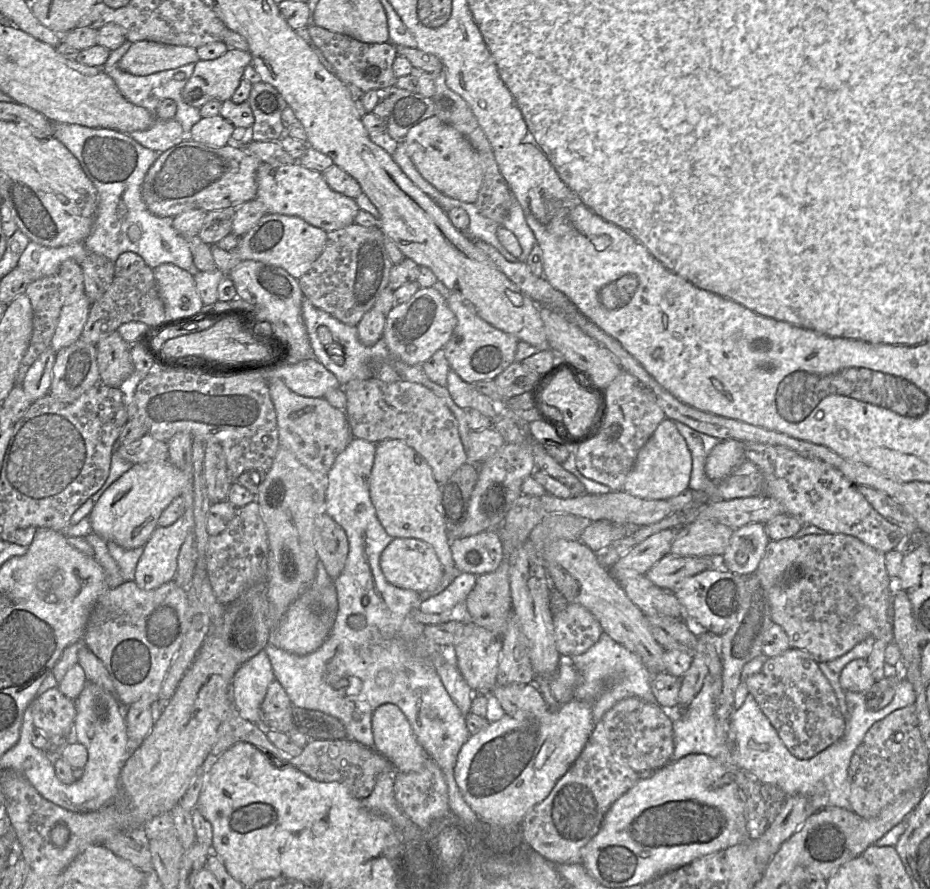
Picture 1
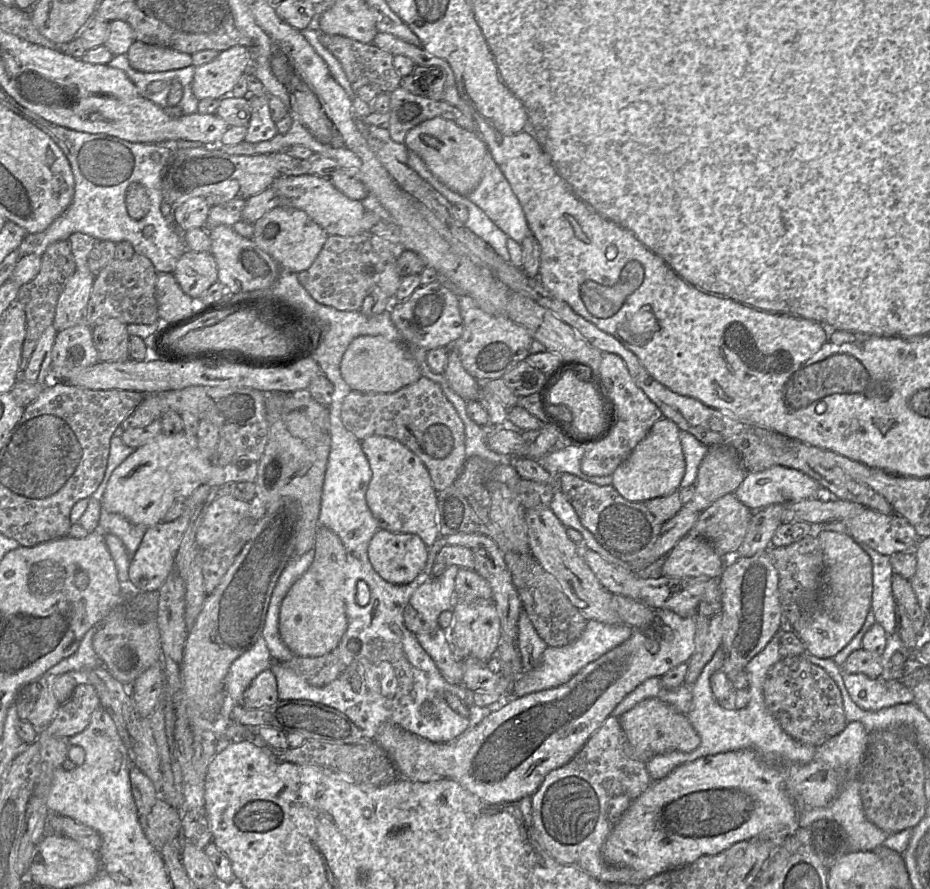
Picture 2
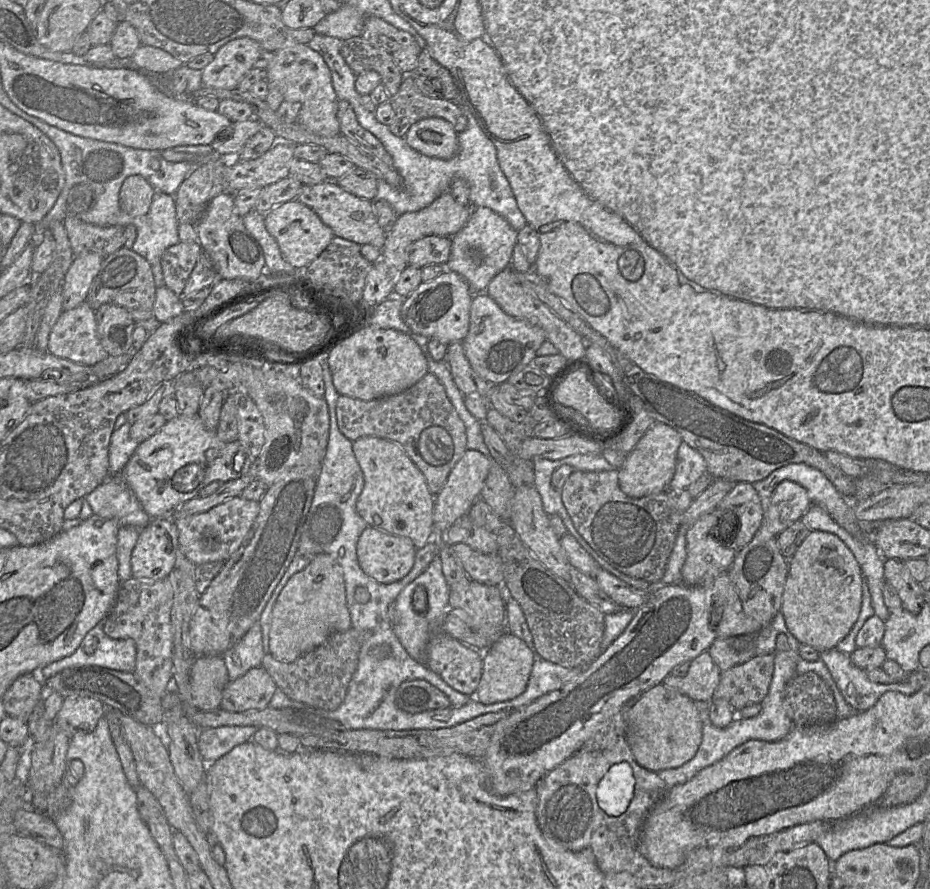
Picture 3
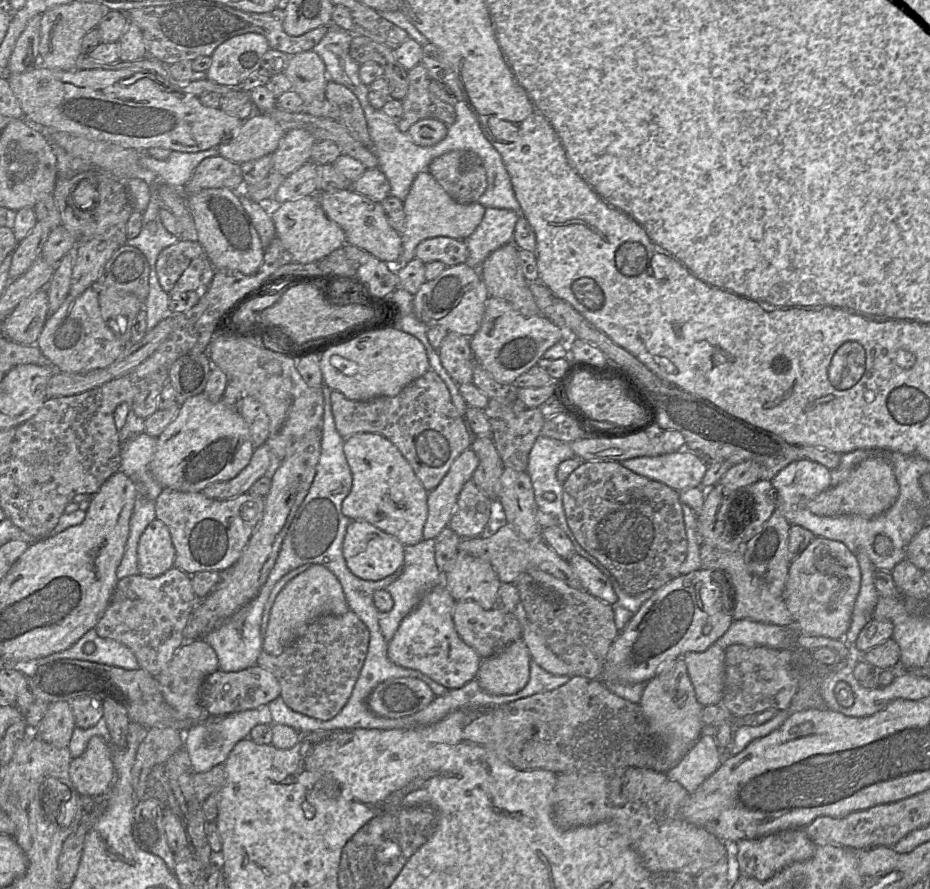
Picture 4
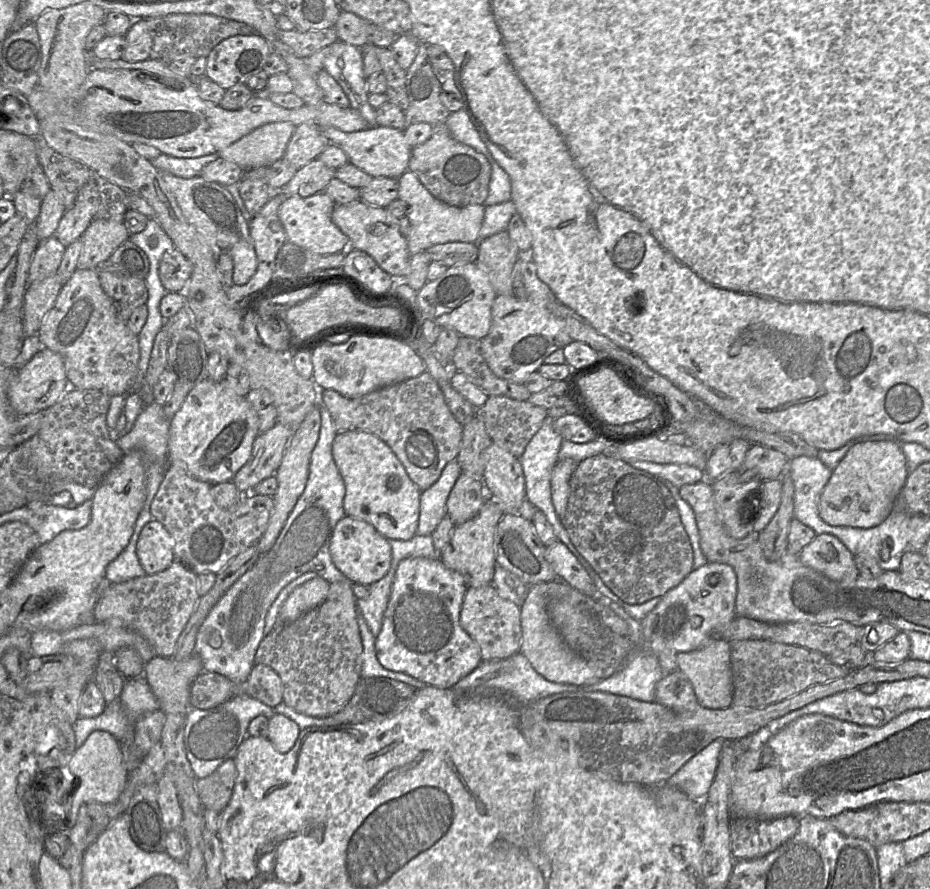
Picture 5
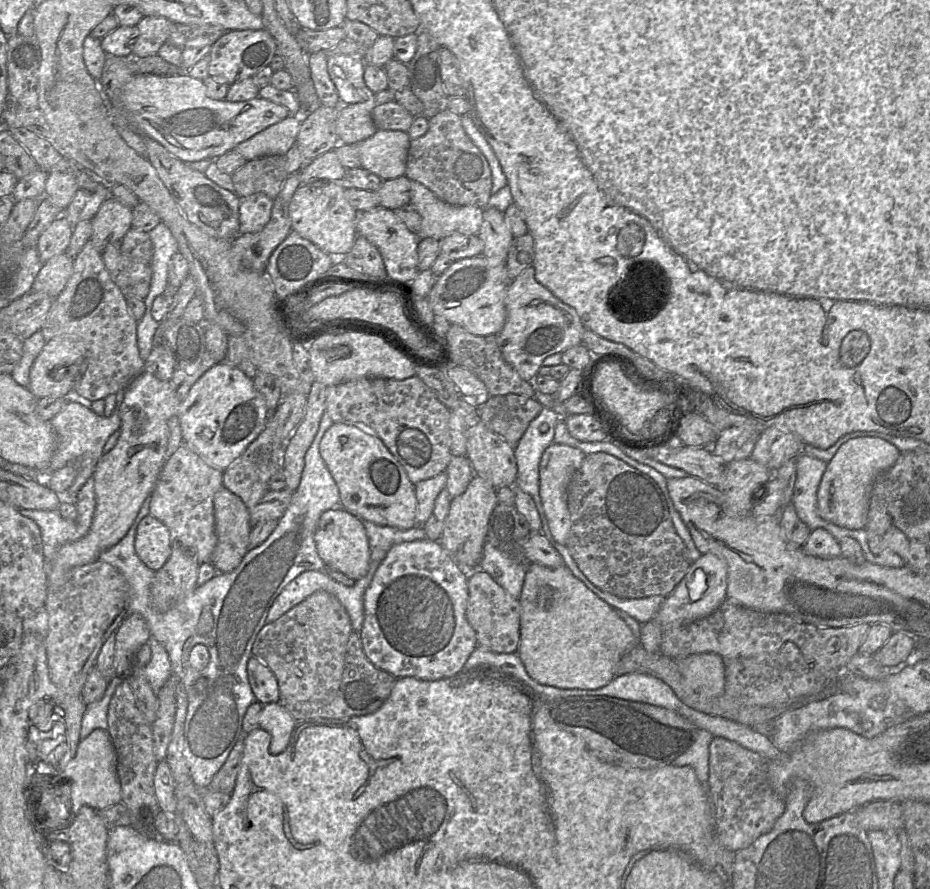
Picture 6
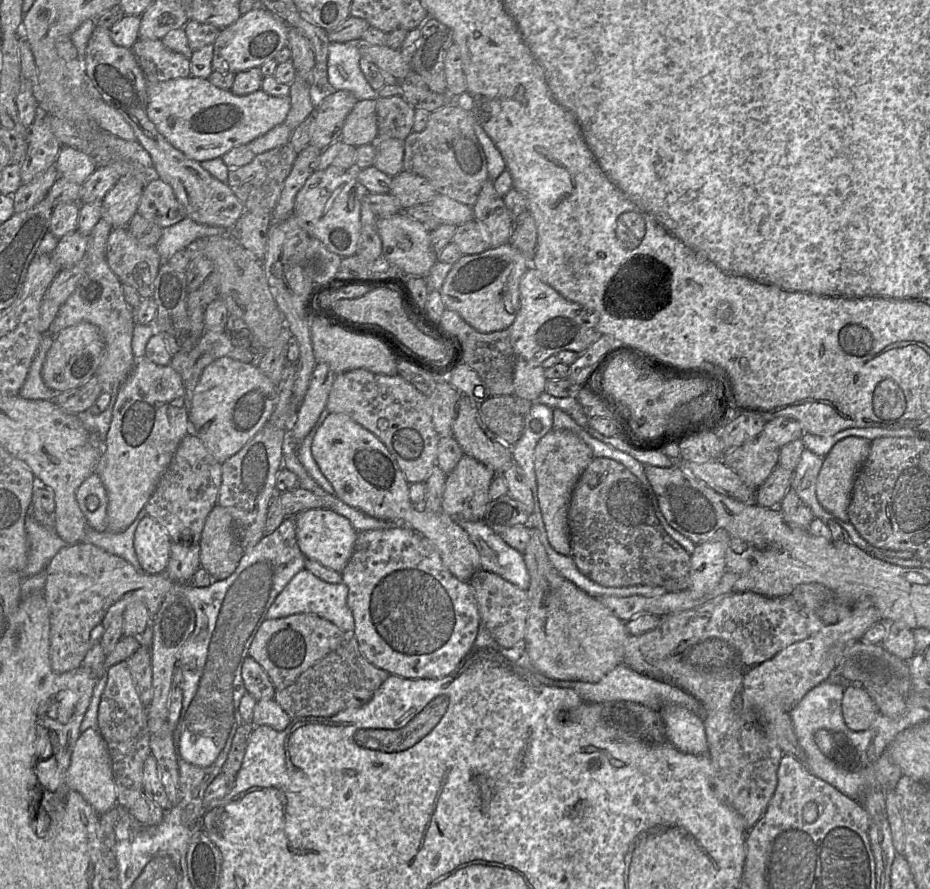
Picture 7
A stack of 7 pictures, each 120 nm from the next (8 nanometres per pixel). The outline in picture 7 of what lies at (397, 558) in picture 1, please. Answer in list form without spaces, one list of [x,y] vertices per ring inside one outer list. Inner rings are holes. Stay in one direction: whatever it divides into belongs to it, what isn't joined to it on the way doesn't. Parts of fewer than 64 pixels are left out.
[[[321,508],[307,509],[294,517],[297,543],[306,558],[314,559],[324,567],[341,573],[353,553],[358,534],[351,522],[333,510]]]

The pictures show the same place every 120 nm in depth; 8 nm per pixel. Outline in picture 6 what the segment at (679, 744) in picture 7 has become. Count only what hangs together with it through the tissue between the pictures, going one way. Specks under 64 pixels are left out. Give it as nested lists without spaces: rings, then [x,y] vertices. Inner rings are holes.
[[[697,729],[694,742],[673,762],[673,765],[678,767],[692,767],[698,780],[706,788],[709,777],[709,746],[713,738],[707,730]]]

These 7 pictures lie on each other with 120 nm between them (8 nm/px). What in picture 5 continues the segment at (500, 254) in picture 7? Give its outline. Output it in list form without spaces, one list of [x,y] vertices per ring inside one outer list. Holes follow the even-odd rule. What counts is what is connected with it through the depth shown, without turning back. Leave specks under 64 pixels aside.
[[[469,262],[453,265],[437,279],[426,282],[416,294],[415,307],[422,319],[429,319],[441,327],[452,329],[460,336],[481,340],[489,333],[492,321],[491,308],[496,296],[486,271],[477,262]]]

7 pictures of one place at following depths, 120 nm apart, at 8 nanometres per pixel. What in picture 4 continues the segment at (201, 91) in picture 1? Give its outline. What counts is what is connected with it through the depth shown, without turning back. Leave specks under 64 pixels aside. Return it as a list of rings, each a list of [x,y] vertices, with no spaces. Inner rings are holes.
[[[258,33],[231,37],[210,56],[206,79],[230,87],[239,87],[253,72],[261,68],[263,55],[270,49],[266,38]]]

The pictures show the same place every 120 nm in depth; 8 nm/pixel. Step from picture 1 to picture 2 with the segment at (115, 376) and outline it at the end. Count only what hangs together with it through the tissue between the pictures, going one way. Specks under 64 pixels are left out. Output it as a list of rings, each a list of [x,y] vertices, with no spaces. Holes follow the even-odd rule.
[[[110,318],[92,328],[92,336],[98,359],[102,362],[122,362],[129,357],[127,324]]]

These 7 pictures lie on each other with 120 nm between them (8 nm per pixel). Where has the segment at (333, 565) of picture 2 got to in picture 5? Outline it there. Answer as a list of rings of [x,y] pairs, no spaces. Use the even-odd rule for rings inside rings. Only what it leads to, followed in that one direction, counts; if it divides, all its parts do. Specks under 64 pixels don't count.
[[[321,576],[298,586],[288,596],[279,612],[279,624],[291,623],[319,606],[327,597],[329,582]]]

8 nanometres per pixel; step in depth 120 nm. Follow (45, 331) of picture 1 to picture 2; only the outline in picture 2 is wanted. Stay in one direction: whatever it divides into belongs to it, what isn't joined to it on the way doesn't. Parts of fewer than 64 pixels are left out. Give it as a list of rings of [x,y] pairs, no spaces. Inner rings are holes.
[[[68,240],[56,241],[43,253],[41,268],[36,277],[20,287],[16,301],[23,305],[26,314],[26,335],[21,354],[22,370],[29,362],[42,333],[53,324],[59,297],[76,270],[77,266]]]

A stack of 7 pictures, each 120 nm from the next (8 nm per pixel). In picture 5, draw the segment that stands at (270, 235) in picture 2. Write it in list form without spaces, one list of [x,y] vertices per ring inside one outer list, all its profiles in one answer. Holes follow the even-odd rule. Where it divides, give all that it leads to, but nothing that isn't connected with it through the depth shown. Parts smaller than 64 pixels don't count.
[[[326,192],[308,197],[300,195],[287,197],[278,210],[279,221],[287,240],[320,255],[345,252],[350,246],[350,240],[332,221],[335,206],[336,203]]]

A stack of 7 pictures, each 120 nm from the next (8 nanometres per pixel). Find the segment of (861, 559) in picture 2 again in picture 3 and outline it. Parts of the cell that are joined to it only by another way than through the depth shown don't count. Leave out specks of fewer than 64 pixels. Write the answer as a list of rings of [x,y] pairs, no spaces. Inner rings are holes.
[[[819,530],[810,531],[788,561],[780,609],[788,630],[819,653],[835,648],[861,611],[863,574],[859,563],[838,536]]]

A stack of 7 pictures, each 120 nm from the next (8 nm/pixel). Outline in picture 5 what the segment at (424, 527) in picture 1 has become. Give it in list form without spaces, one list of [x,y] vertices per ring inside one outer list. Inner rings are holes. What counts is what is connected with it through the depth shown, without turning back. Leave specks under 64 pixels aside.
[[[360,430],[338,432],[332,456],[345,484],[346,515],[371,524],[388,540],[409,540],[417,534],[421,491],[384,441]]]

